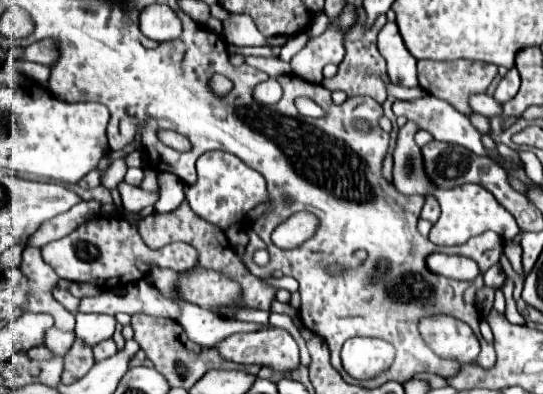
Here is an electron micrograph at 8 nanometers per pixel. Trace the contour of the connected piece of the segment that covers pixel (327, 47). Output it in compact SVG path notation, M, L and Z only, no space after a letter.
M331 23L323 35L309 37L309 43L291 59L291 73L305 81L321 83L323 67L327 63L339 65L343 57L345 57L343 33L333 29Z

